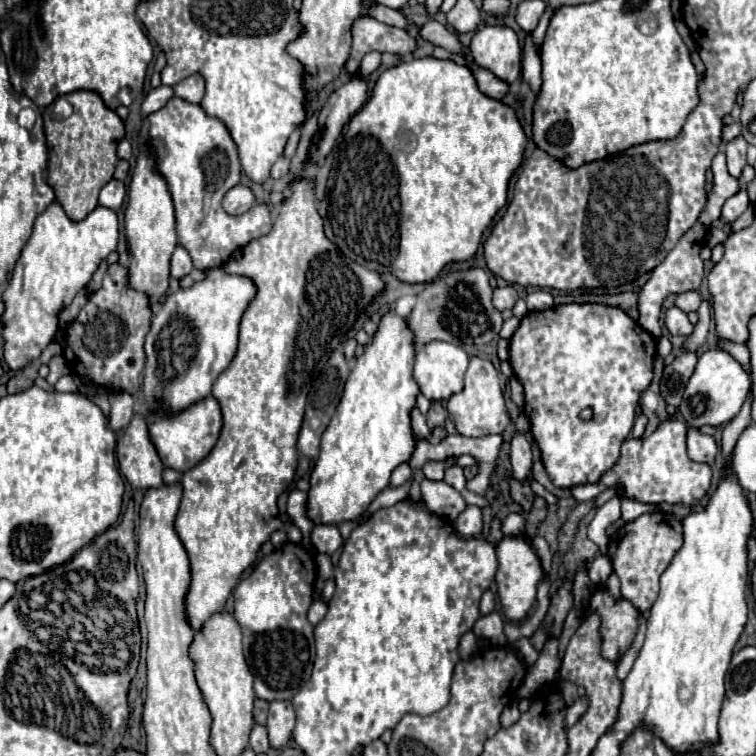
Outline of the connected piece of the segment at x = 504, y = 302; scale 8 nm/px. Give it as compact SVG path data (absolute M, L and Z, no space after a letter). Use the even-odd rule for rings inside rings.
M505 285L505 287L497 287L493 291L493 305L503 311L503 309L511 309L517 301L517 291L511 287L511 285Z

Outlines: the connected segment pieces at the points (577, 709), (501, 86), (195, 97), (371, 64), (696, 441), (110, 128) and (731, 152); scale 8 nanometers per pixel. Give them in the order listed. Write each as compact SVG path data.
M586 696L579 698L572 706L567 708L565 717L565 728L568 730L579 718L585 714L588 709L588 700Z
M473 69L473 77L477 81L477 87L481 93L485 93L491 99L503 99L503 95L509 91L507 83L501 83L491 71L485 69Z
M191 75L187 79L183 79L181 83L177 83L173 87L175 95L189 101L189 103L201 103L203 95L205 95L205 83L201 75Z
M371 51L371 53L367 53L363 57L361 67L359 67L359 73L365 75L365 77L369 77L371 73L375 73L379 69L379 65L381 65L381 53L379 51Z
M689 427L689 431L687 431L687 455L693 461L711 465L715 461L717 451L719 449L717 449L717 443L715 443L713 435L705 435L699 429Z
M75 91L63 95L63 99L73 107L69 117L57 117L53 105L43 111L43 129L49 149L49 175L47 183L55 191L55 199L65 209L71 221L83 221L95 207L99 191L105 183L113 179L117 165L117 141L125 137L125 127L119 115L107 107L97 93Z
M737 137L731 143L727 143L727 149L725 149L725 153L727 153L727 167L729 167L729 175L735 177L735 179L741 177L741 171L747 165L747 161L745 161L747 147L749 147L749 143L743 137Z

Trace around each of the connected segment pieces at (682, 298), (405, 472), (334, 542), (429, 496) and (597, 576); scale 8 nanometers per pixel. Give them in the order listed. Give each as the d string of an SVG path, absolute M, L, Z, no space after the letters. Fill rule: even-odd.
M685 291L685 293L677 295L675 305L677 305L681 311L685 311L685 313L697 311L699 305L701 305L701 295L699 295L697 291Z
M403 463L403 465L399 465L395 471L393 471L393 475L391 475L391 487L401 487L401 485L405 485L407 481L409 481L409 477L411 477L411 467L407 465L407 463Z
M321 525L321 527L313 529L311 543L317 547L319 553L333 555L343 545L343 539L341 539L337 527L333 527L333 525Z
M423 479L421 495L423 495L427 507L435 515L443 515L441 519L447 519L447 521L455 521L459 517L459 513L463 513L467 507L463 495L457 489L453 489L451 485L447 485L445 481L433 483L433 481Z
M597 555L595 561L593 561L591 567L589 567L589 577L591 577L593 583L603 585L603 583L607 581L607 577L611 575L611 571L613 571L611 561L609 561L605 555Z

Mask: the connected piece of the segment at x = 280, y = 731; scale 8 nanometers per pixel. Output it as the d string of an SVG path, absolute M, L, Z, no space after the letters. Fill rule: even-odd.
M273 701L267 717L269 743L275 749L281 749L289 743L291 731L295 727L295 711L289 701Z

